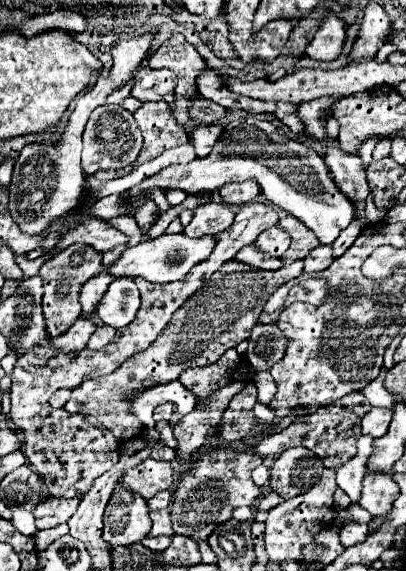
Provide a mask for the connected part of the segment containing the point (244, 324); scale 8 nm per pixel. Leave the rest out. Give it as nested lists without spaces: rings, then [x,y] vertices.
[[[236,260],[226,262],[212,278],[210,286],[204,286],[194,296],[190,296],[172,316],[170,324],[162,330],[158,340],[150,344],[138,356],[132,356],[122,366],[118,366],[110,376],[94,378],[82,382],[72,390],[64,410],[71,414],[92,415],[104,426],[110,426],[116,440],[130,440],[142,434],[142,422],[130,412],[130,396],[138,390],[146,390],[158,384],[168,384],[178,380],[178,376],[186,368],[208,366],[216,362],[228,348],[236,348],[242,340],[250,338],[252,328],[258,324],[258,316],[262,314],[268,298],[288,280],[298,278],[302,274],[304,262],[296,260],[290,266],[268,272],[244,266]]]

